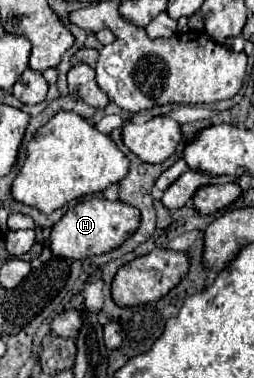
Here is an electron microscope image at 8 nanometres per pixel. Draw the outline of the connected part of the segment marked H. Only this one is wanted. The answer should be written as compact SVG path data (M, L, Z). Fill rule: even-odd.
M91 198L75 204L69 208L63 218L53 226L49 236L49 246L55 256L71 258L71 260L85 260L91 256L99 256L111 252L131 236L139 228L139 210L131 208L123 202L109 202L105 198Z

